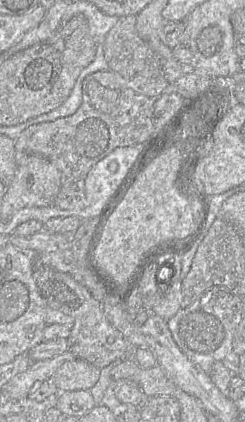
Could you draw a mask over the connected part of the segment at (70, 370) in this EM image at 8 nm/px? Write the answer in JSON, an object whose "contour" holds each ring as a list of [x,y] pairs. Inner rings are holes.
{"contour":[[[76,358],[59,367],[53,375],[53,381],[59,392],[90,391],[99,381],[100,375],[100,368],[84,359]]]}

